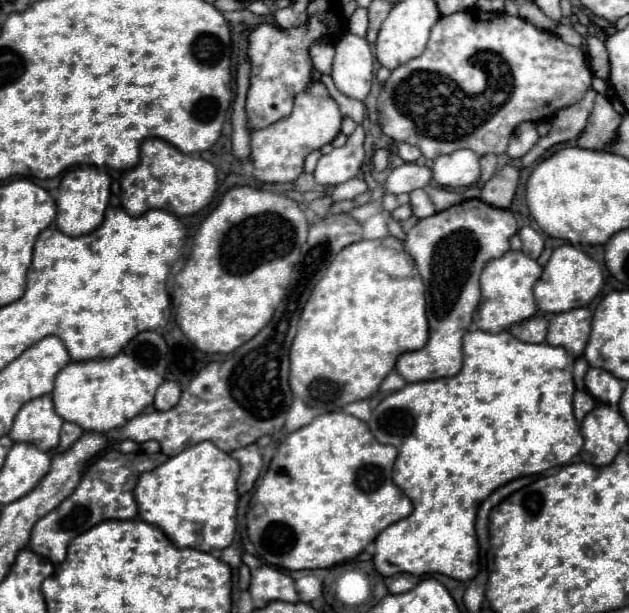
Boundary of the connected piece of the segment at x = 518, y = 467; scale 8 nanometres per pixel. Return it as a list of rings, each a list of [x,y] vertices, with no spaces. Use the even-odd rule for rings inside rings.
[[[468,332],[463,338],[462,343],[463,366],[460,372],[452,378],[442,378],[442,380],[424,380],[424,382],[412,382],[406,384],[402,390],[386,396],[374,410],[372,410],[372,418],[368,420],[368,428],[370,432],[376,436],[376,440],[380,444],[390,444],[398,450],[398,458],[394,464],[394,474],[392,480],[394,484],[412,500],[414,504],[414,512],[388,526],[386,530],[382,530],[378,534],[378,538],[374,540],[376,544],[376,552],[374,552],[374,566],[378,570],[378,574],[382,576],[394,576],[394,574],[412,574],[412,576],[424,576],[424,574],[444,574],[450,576],[454,580],[460,582],[470,582],[472,578],[476,578],[476,574],[480,572],[480,544],[478,544],[478,536],[476,536],[476,528],[474,528],[474,520],[476,520],[476,512],[478,506],[500,486],[522,478],[522,476],[532,476],[532,474],[544,474],[552,468],[558,466],[566,466],[580,450],[582,450],[582,434],[580,434],[580,426],[574,418],[574,408],[572,408],[572,396],[574,396],[574,380],[572,380],[572,360],[568,358],[568,354],[564,352],[564,348],[552,348],[550,344],[526,344],[516,340],[510,332]]]

